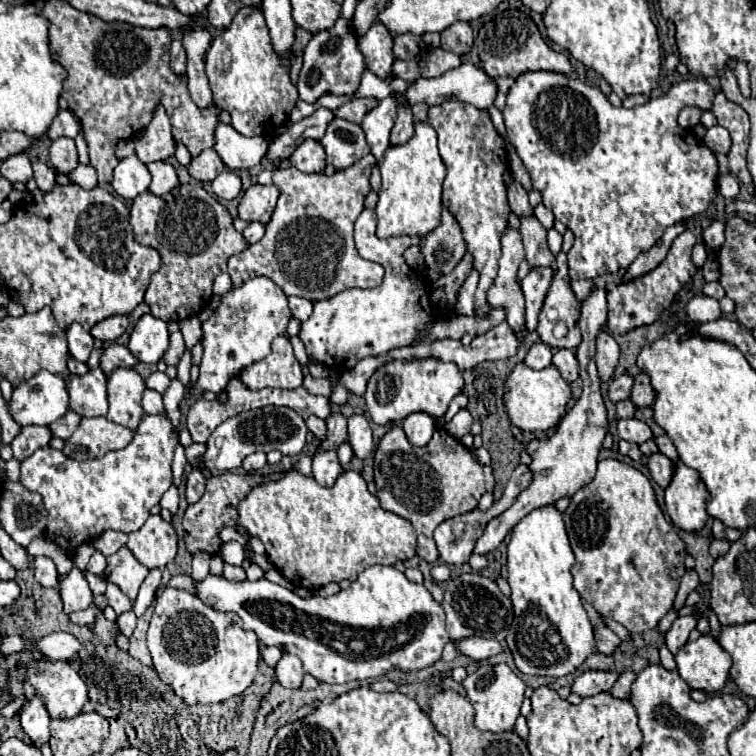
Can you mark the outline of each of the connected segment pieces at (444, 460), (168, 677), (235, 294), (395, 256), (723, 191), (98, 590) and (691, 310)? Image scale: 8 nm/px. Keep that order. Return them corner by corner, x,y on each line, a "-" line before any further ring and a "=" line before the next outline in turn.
394,425
380,439
374,455
374,481
380,505
414,525
418,555
428,563
438,561
438,547
432,537
434,529
446,519
476,509
482,493
492,491
494,487
492,469
478,465
474,455
444,429
436,429
428,445
414,447
400,425
=
166,587
164,593
156,597
156,609
150,621
150,629
148,629
148,649
150,649
154,669
158,671
160,679
168,683
188,705
220,703
234,695
240,695
252,683
258,671
258,659
260,659
256,633
244,631
236,615
214,611
192,593
172,589
172,587
=
260,275
244,281
240,287
222,295
218,309
202,323
202,347
204,357
200,363
198,383
192,387
192,395
198,397
204,391
220,393
226,389
234,375
240,375
248,365
266,359
272,351
272,341
278,335
286,335
290,321
288,297
272,279
=
364,209
354,225
354,241
358,245
358,253
364,259
384,267
384,283
374,289
346,289
330,299
314,303
314,313
308,321
302,323
298,337
302,339
306,353
312,355
318,363
336,371
346,371
364,357
380,355
396,347
408,347
414,341
422,341
428,327
438,321
438,313
440,319
448,319
452,315
474,315
474,291
478,287
476,269
472,269
456,293
456,303
446,309
434,305
430,297
430,283
424,281
404,261
404,251
408,247
420,245
420,237
400,235
380,239
376,237
376,213
372,209
=
720,175
718,177
718,193
726,199
735,199
739,194
739,181
732,175
=
84,573
84,575
86,575
86,579
88,579
88,583
90,583
92,593
94,593
94,595
104,595
104,591
106,591
106,579
104,579
104,577
96,577
96,575
92,575
92,573
=
694,295
688,303
686,303
686,313
694,323
710,323
720,319
722,311
716,299
706,297
706,295

